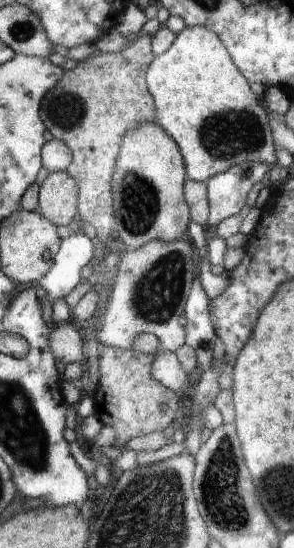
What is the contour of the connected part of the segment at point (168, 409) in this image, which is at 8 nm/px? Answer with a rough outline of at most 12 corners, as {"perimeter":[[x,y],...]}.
{"perimeter":[[103,346],[95,413],[125,441],[179,419],[159,353]]}

